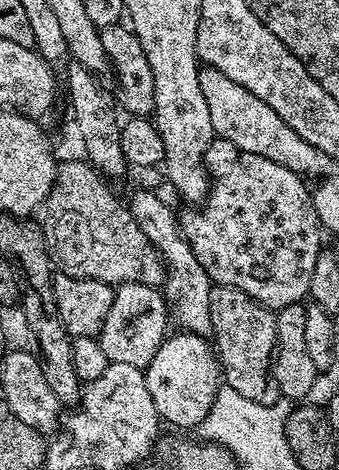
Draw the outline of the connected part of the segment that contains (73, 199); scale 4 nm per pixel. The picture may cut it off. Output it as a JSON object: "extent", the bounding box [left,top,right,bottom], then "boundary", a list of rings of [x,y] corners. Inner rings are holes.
{"extent":[42,159,164,288],"boundary":[[[68,159],[65,163],[63,160],[57,166],[56,180],[42,208],[44,242],[59,274],[113,285],[145,283],[163,288],[164,262],[156,247],[146,241],[146,233],[138,229],[138,221],[134,221],[122,199],[120,203],[119,197],[107,187],[105,176],[80,159]]]}

